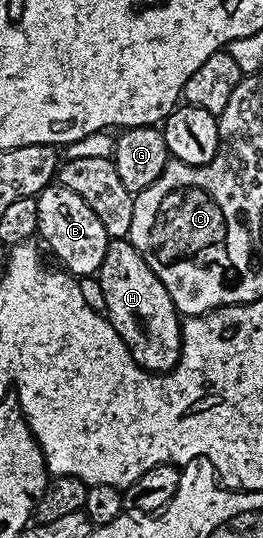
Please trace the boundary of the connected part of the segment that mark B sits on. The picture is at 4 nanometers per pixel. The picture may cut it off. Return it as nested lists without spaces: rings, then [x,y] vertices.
[[[50,185],[35,196],[38,205],[38,235],[44,238],[43,246],[56,254],[61,268],[69,275],[95,276],[99,272],[102,261],[108,252],[110,242],[102,221],[94,214],[94,209],[78,197],[78,193],[70,193],[70,189],[59,185]]]

